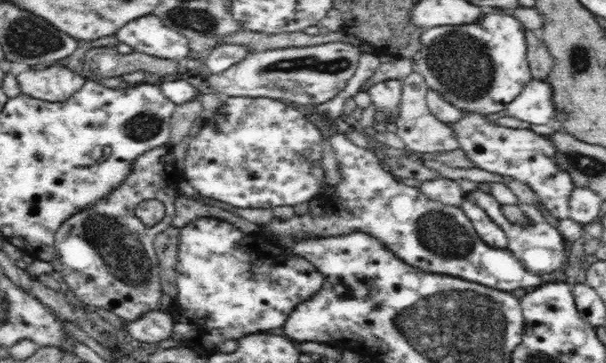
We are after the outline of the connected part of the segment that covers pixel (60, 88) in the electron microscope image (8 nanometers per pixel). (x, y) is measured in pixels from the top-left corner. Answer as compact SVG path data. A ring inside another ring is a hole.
M60 62L32 68L16 77L21 94L48 102L64 102L76 94L86 80L71 72Z

